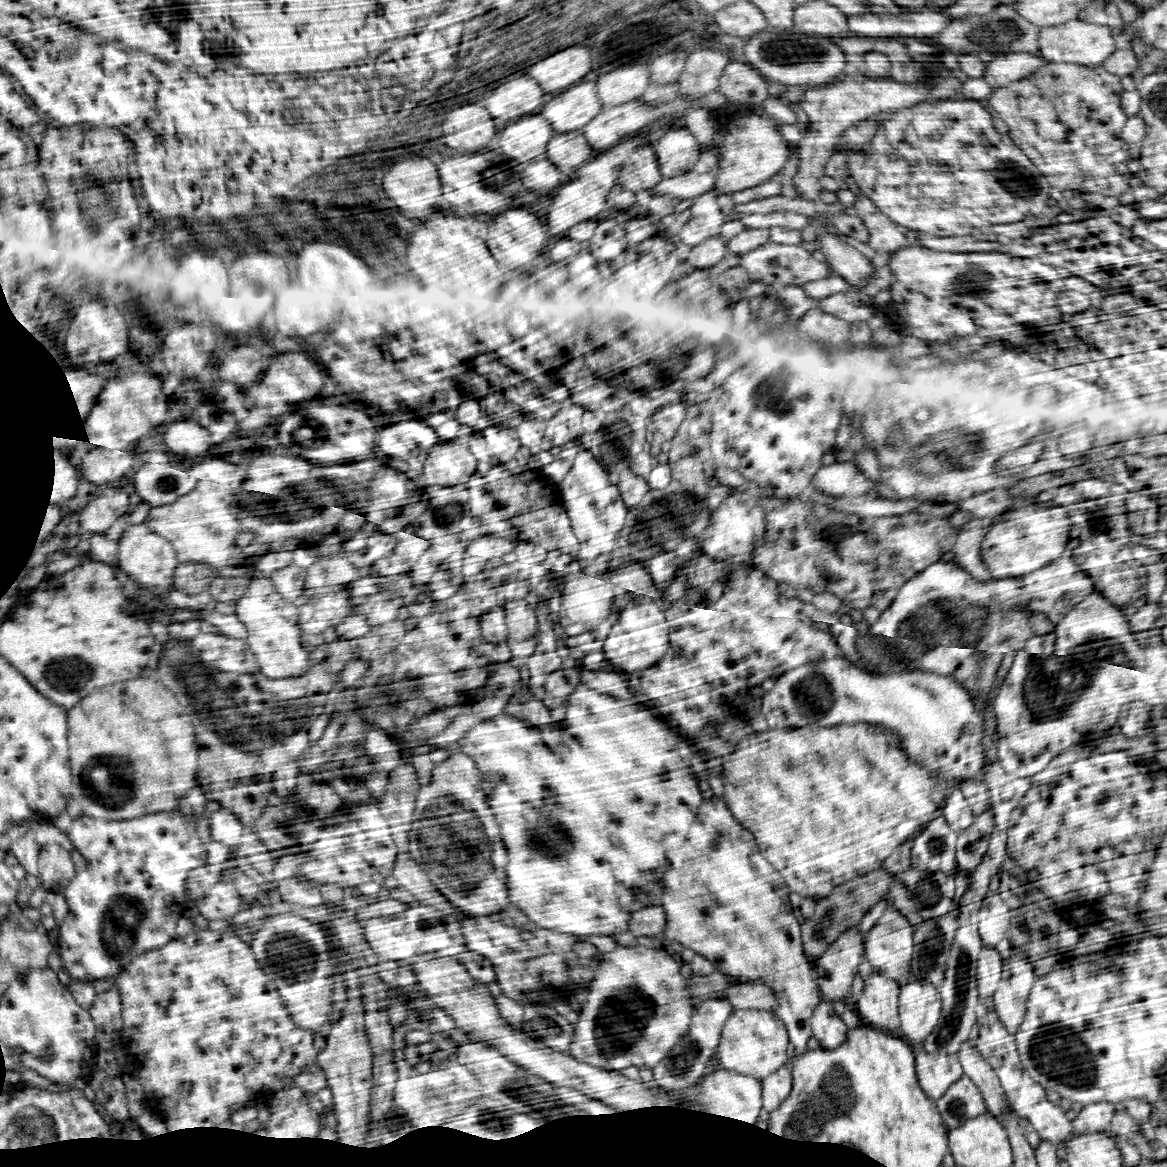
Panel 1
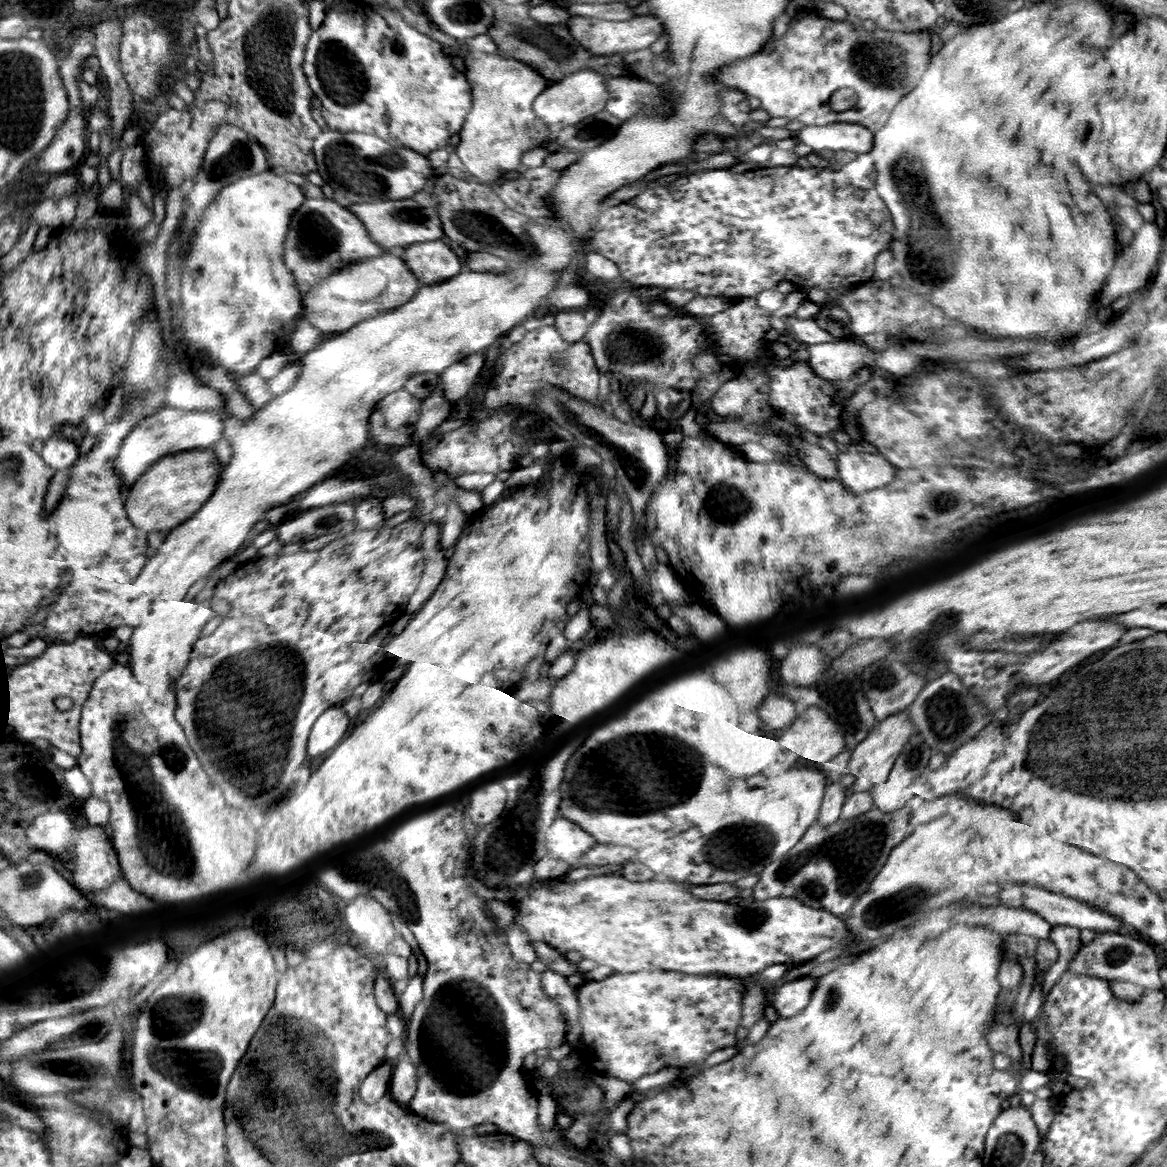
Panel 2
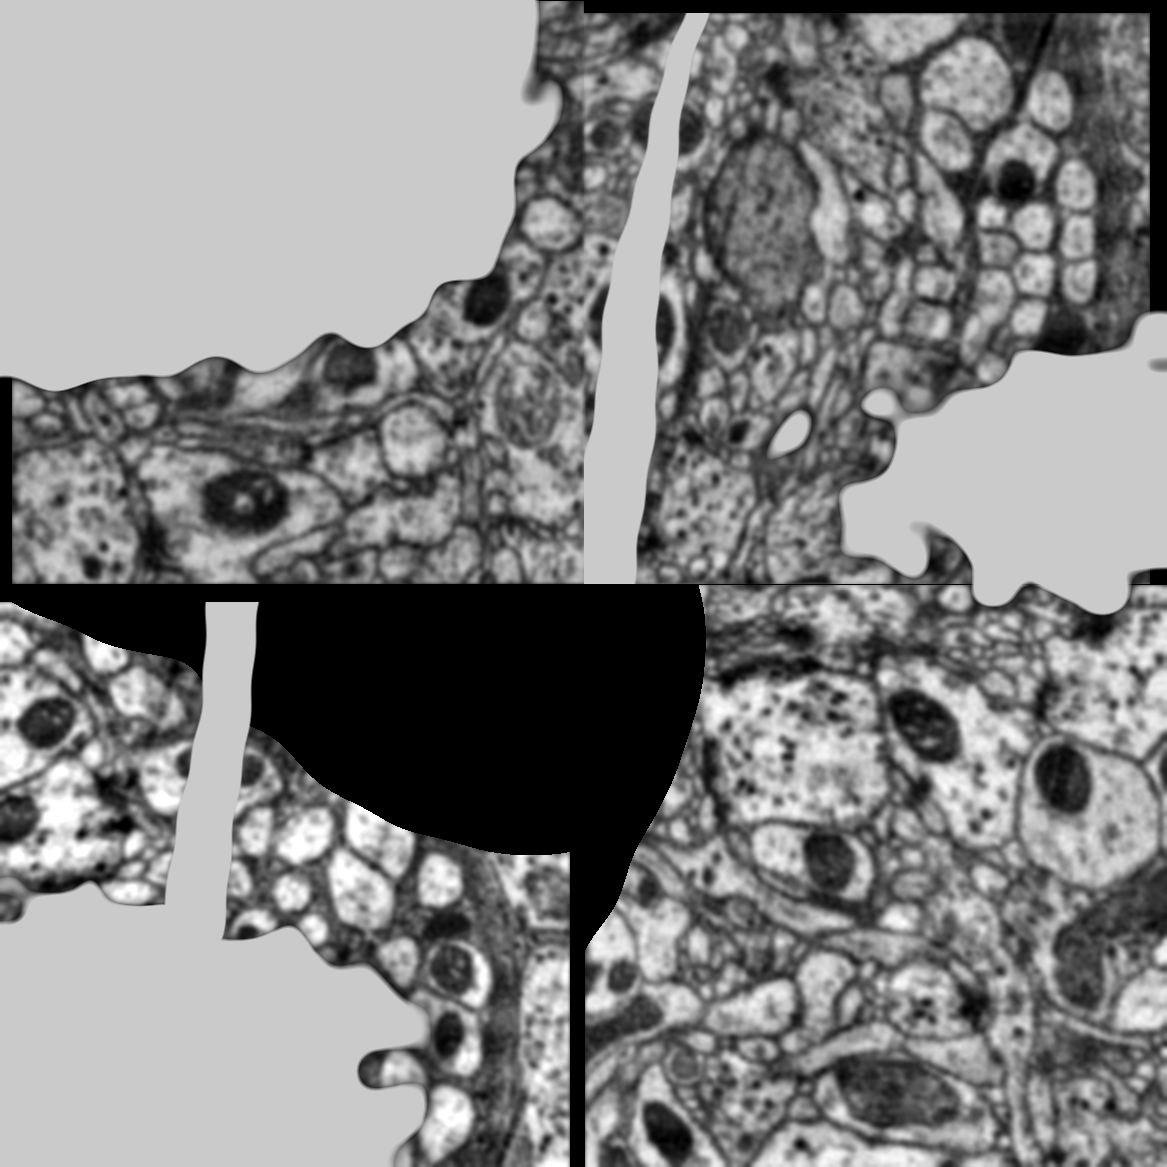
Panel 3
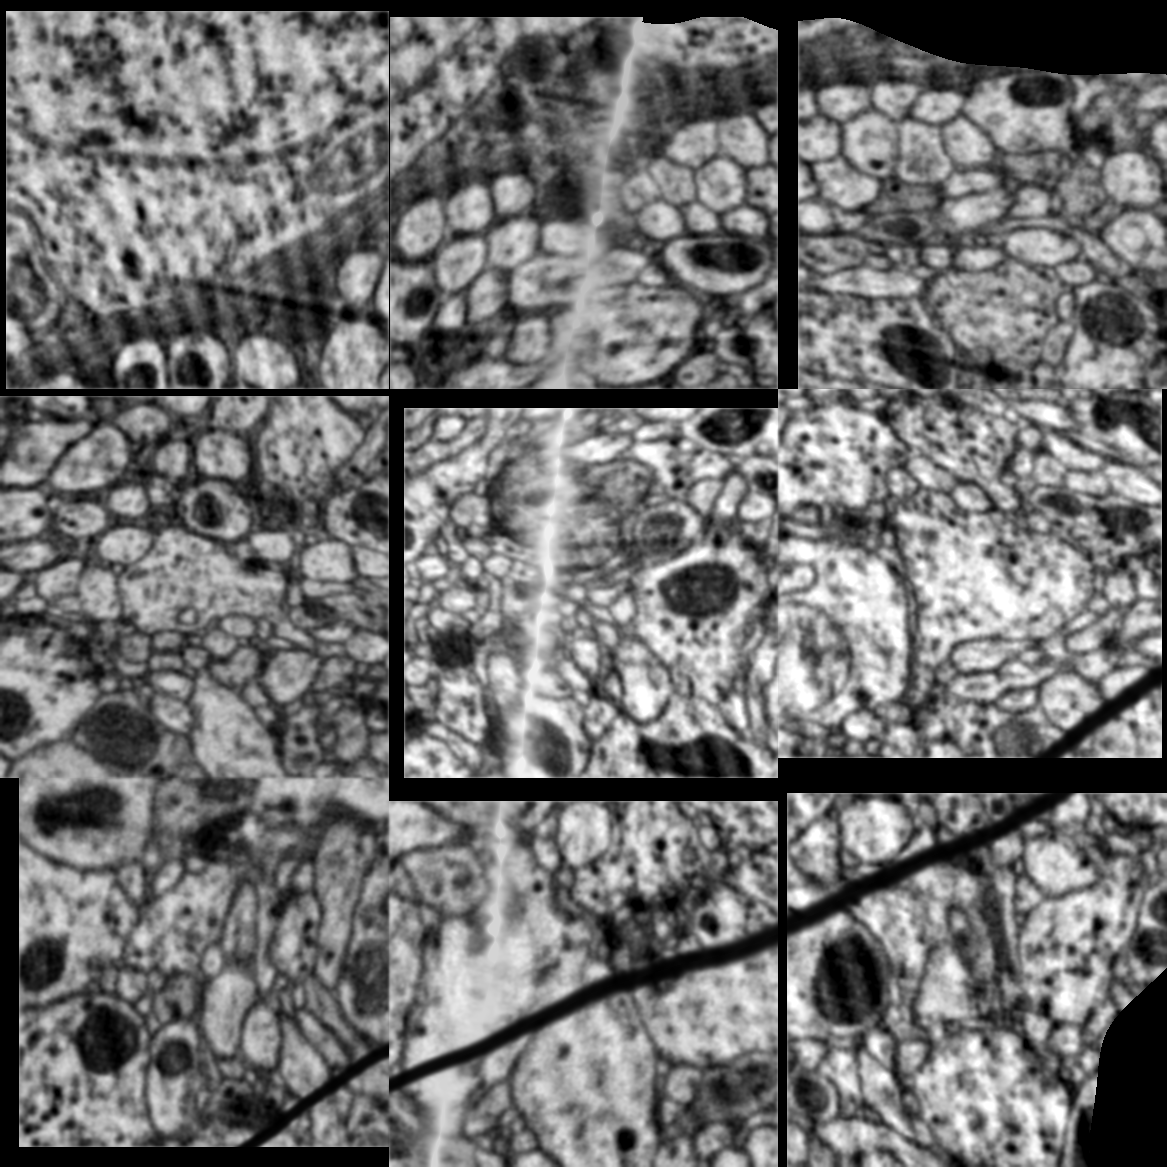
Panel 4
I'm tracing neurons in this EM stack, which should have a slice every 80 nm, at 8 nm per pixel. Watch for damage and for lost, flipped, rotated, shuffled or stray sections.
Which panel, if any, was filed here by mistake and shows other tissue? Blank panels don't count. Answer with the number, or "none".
2

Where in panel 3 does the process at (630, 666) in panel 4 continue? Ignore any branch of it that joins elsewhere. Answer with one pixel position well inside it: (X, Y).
(544, 220)

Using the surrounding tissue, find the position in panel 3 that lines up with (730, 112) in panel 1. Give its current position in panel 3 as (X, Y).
(938, 374)

